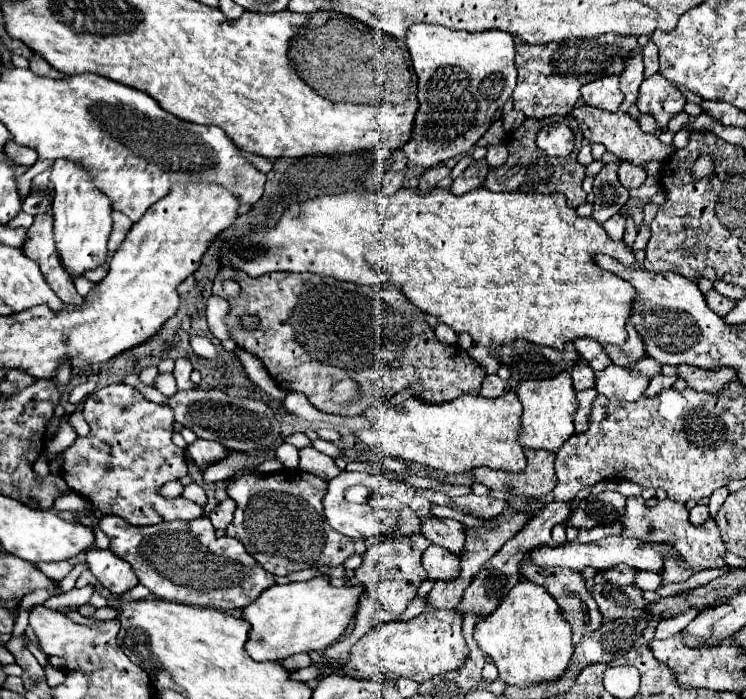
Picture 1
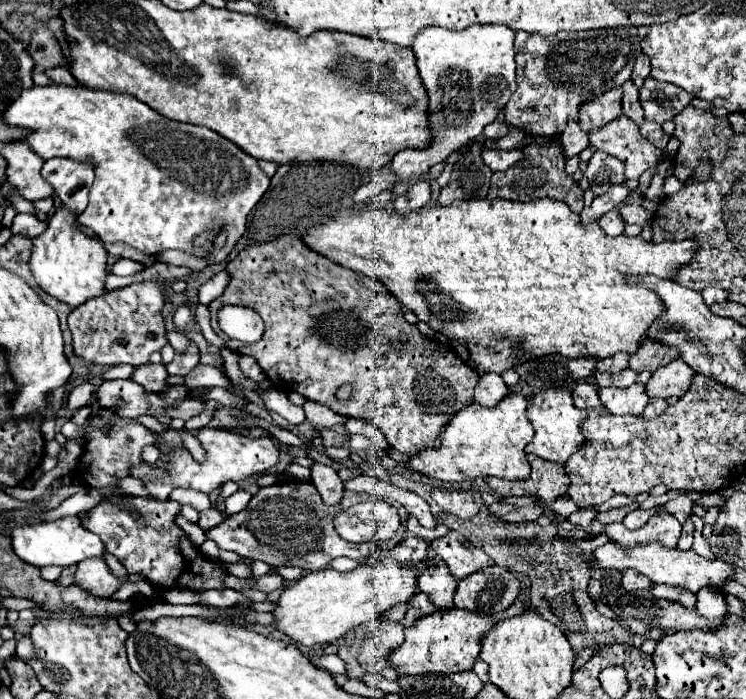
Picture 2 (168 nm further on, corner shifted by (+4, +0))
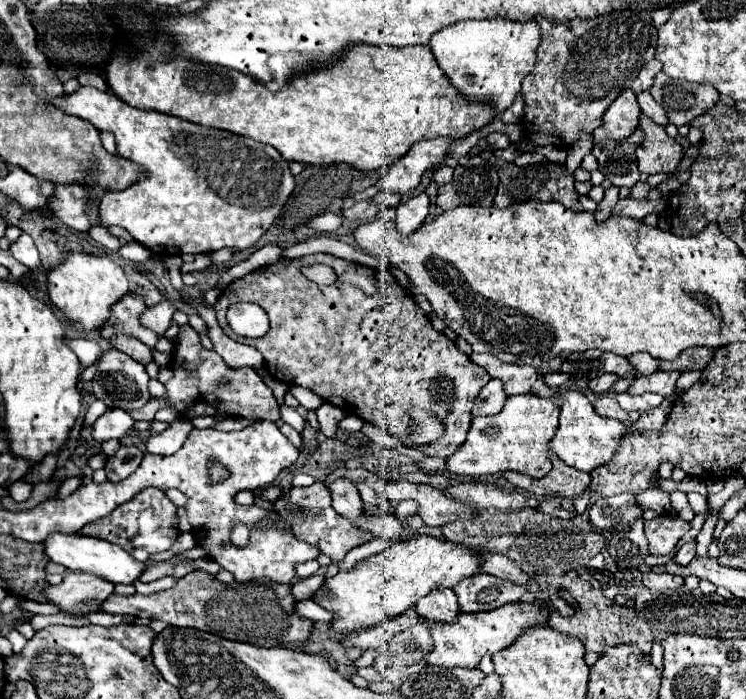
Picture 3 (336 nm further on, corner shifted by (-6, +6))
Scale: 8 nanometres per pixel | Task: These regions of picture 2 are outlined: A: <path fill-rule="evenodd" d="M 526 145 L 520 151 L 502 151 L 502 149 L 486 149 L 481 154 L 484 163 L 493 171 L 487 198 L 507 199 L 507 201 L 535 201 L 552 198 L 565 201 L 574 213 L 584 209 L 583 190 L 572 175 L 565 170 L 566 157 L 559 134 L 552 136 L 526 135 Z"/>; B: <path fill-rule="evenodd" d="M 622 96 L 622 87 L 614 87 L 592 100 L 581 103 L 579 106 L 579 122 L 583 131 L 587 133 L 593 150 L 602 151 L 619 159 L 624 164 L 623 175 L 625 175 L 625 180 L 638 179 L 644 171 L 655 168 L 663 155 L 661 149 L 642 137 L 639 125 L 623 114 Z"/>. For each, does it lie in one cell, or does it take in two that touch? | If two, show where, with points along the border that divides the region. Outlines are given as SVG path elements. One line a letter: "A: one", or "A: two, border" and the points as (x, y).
A: two, border (522, 152), (522, 155), (507, 169), (493, 172)
B: two, border (623, 114), (605, 122), (599, 127), (593, 128), (587, 134)

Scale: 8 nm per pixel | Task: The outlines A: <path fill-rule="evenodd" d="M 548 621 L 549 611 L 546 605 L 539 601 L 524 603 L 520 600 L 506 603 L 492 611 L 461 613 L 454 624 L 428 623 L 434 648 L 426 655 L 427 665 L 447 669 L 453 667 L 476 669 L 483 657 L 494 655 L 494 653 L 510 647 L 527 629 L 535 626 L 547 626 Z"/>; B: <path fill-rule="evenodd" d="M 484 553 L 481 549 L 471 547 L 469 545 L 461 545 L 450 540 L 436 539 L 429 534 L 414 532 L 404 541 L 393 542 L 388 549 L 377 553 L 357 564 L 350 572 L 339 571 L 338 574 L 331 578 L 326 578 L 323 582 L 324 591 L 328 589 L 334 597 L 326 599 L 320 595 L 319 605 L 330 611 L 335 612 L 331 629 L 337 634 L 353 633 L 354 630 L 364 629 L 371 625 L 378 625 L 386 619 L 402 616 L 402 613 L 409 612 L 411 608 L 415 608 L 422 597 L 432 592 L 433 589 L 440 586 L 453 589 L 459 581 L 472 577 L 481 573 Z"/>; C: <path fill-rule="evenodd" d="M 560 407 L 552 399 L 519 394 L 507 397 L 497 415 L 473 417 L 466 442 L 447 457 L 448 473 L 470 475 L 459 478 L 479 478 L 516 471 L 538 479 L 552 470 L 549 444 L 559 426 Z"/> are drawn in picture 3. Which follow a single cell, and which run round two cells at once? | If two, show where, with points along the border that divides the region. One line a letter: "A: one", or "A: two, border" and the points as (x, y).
A: one
B: one
C: one

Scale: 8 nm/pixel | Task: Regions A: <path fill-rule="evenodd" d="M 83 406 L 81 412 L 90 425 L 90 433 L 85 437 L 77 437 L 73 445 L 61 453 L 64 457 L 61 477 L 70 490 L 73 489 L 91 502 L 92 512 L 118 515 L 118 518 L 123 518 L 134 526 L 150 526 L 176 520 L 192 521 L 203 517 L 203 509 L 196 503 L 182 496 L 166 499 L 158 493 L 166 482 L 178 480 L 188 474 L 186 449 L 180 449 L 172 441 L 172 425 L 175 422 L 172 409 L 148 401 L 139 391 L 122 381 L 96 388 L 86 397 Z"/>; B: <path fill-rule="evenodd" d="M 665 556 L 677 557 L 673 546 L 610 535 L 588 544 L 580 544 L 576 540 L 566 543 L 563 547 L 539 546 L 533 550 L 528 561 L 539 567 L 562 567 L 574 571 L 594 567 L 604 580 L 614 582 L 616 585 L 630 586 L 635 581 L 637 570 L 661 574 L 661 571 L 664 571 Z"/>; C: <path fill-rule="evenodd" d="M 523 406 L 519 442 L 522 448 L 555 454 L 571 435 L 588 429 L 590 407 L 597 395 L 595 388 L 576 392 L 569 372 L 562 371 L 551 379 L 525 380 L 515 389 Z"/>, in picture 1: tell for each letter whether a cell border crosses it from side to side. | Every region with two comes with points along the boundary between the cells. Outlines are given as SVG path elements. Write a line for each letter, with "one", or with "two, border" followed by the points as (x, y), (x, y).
A: one
B: two, border (636, 570), (632, 566), (621, 564), (598, 571)
C: two, border (577, 392), (575, 394), (576, 410), (573, 414), (575, 431)

